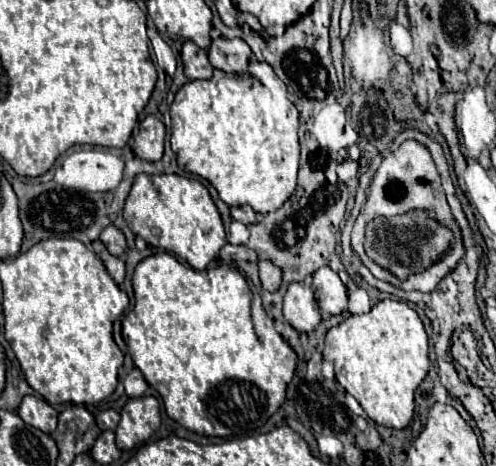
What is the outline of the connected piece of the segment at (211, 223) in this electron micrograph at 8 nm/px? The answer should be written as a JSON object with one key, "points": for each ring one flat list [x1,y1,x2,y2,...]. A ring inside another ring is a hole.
{"points":[[148,173,136,175,132,189,126,197,124,219,134,235,142,237,148,245,174,253,176,257,186,261,192,269,204,269,218,255,218,251,226,245,224,225,222,225,222,219,220,219,220,213,218,213,214,201,210,199,208,189,200,181,186,179,180,175,148,175]]}

